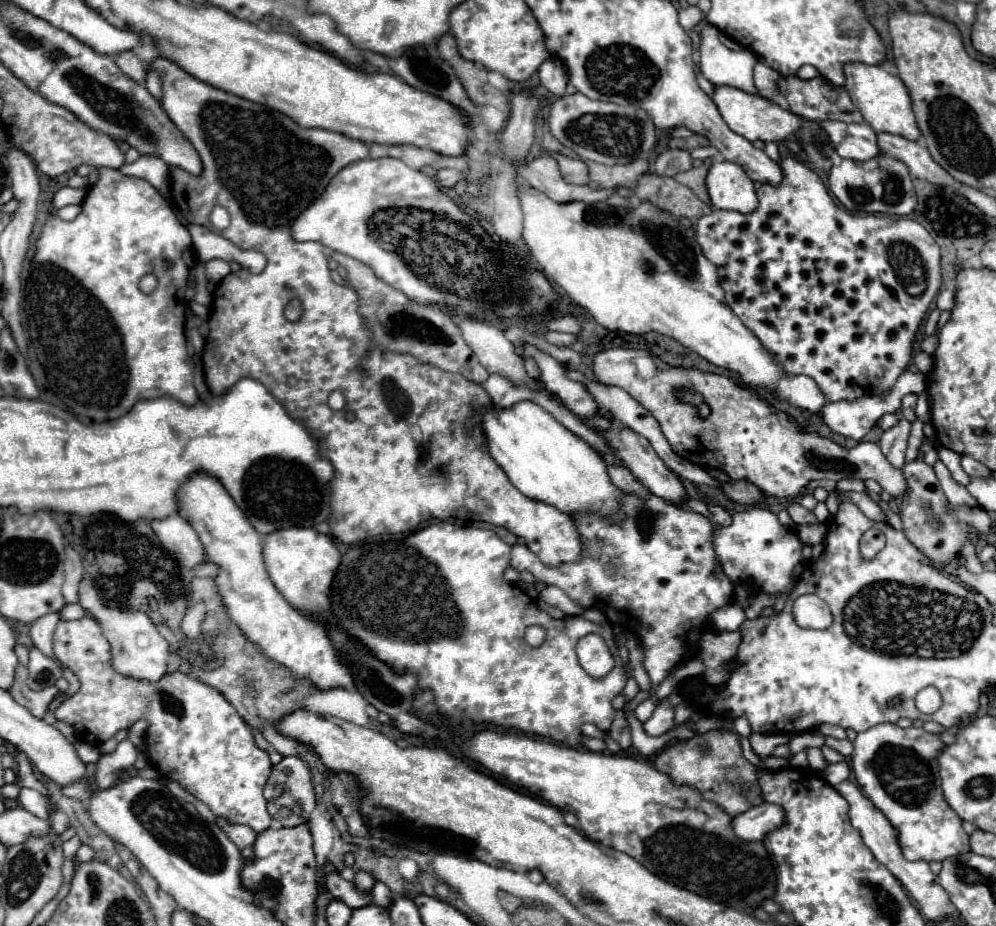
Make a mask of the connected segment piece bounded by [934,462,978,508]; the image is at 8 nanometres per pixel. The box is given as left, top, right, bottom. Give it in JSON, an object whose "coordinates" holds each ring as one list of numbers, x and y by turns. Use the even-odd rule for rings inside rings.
{"coordinates":[[942,462,934,464,934,472,936,472,936,476,938,476,940,484,942,484,942,490,944,490,946,498,948,498,948,502,952,506,956,506,956,508,958,506,978,506,978,500,964,486,960,486,960,484,956,484,952,480,950,472,946,470,946,466]]}

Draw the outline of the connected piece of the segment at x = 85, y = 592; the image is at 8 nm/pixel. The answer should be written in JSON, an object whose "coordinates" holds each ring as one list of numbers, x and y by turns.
{"coordinates":[[88,578,82,580,80,606,98,620,104,632,104,638,112,646,112,668,118,674,126,678,134,678,134,680,146,680,146,682,158,682,166,674,166,664,170,658,170,644,158,632,156,624,148,618,146,612,136,610,136,608,118,608,118,606,102,604,102,600,98,598,98,592,94,590]]}

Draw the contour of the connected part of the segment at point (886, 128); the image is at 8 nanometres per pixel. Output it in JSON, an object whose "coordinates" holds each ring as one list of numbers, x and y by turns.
{"coordinates":[[848,64,844,68,844,74,846,74,844,86,846,86,854,106,858,106,864,120,876,132,896,134,896,136,902,136,902,138,914,140,914,142,922,138,922,132,918,130,916,118,914,118,910,92,898,76,886,72,882,66,868,66,868,64]]}

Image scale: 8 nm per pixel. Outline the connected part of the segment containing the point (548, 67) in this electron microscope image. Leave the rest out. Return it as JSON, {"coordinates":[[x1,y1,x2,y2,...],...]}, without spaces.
{"coordinates":[[550,58,546,60,540,70,538,70,538,76,540,76,540,84,544,88,548,88,556,98,564,98,566,96,566,68,562,66,562,62,558,62,556,58]]}

